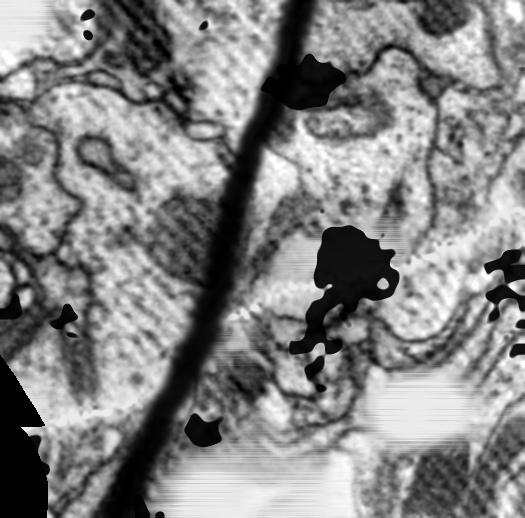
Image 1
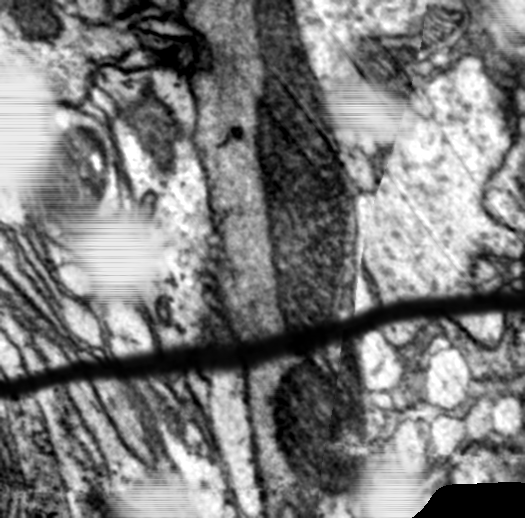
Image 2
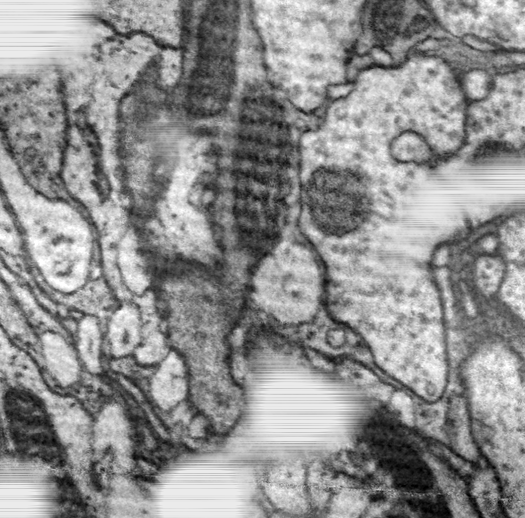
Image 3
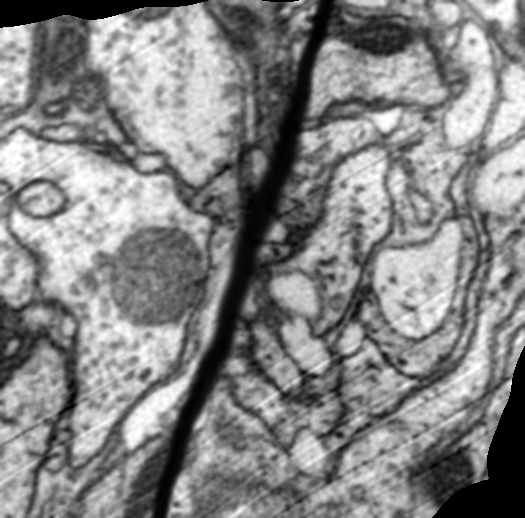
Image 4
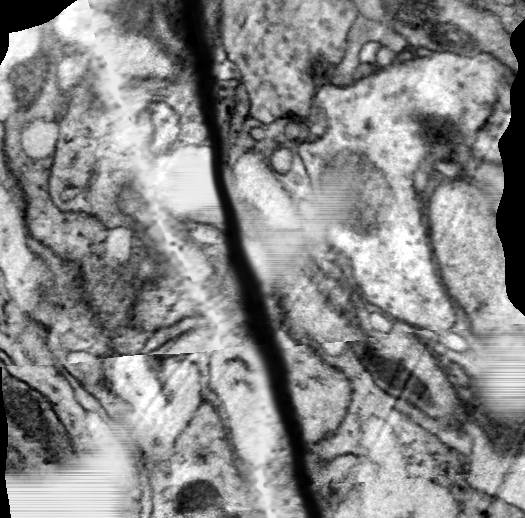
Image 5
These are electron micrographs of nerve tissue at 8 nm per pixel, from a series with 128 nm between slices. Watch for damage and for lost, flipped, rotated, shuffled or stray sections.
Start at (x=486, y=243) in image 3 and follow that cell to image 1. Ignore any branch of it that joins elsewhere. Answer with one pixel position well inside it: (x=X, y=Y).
(x=22, y=272)

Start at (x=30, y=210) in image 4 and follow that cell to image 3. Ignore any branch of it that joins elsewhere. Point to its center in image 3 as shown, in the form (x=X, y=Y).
(x=408, y=148)

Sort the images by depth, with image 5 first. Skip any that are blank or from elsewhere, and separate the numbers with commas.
5, 4, 1, 3, 2

